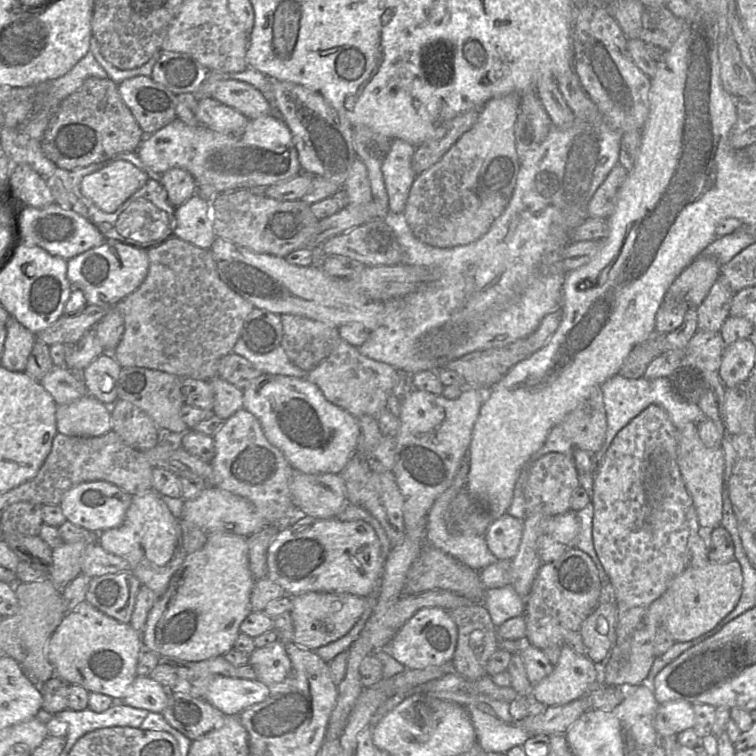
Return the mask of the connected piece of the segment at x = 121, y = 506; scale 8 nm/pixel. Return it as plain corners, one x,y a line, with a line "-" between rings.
107,481
80,483
68,490
61,499
60,506
66,520
95,532
120,526
131,503
132,495

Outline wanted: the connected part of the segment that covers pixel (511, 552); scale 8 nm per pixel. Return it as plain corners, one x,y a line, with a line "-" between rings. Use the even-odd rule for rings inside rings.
505,513
492,520
484,533
484,540
490,552
499,560
511,560
517,553
523,520

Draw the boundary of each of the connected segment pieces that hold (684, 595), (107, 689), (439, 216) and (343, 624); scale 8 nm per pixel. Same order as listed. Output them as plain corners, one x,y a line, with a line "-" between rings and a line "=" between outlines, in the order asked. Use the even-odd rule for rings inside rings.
733,559
725,563
707,561
702,566
685,567
664,593
668,598
665,627
675,642
687,642
713,629
737,605
742,592
743,575
=
83,601
64,616
47,642
46,653
55,670
55,675
62,680
70,684
80,685
89,692
98,692
114,699
122,699
137,676
138,657
143,648
141,634
130,623
117,621
89,602
=
516,93
488,101
471,128
436,164
416,177
403,213
418,239
439,248
466,245
482,237
502,214
520,168
515,140
520,103
=
305,592
292,596
292,602
293,641
313,651
346,635
366,608
366,598
350,593

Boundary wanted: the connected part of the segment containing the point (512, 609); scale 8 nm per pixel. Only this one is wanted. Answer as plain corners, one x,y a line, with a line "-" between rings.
511,586
487,589
482,600
495,627
524,614
524,602
525,598
518,595

